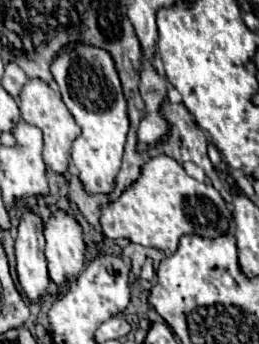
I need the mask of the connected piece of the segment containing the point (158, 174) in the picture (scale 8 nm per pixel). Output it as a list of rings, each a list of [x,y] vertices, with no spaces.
[[[167,155],[147,161],[139,181],[123,191],[115,203],[103,207],[101,227],[109,239],[129,239],[131,243],[155,247],[165,253],[173,253],[183,235],[199,235],[207,239],[213,239],[215,235],[235,235],[233,215],[219,191],[189,177],[185,169]]]

